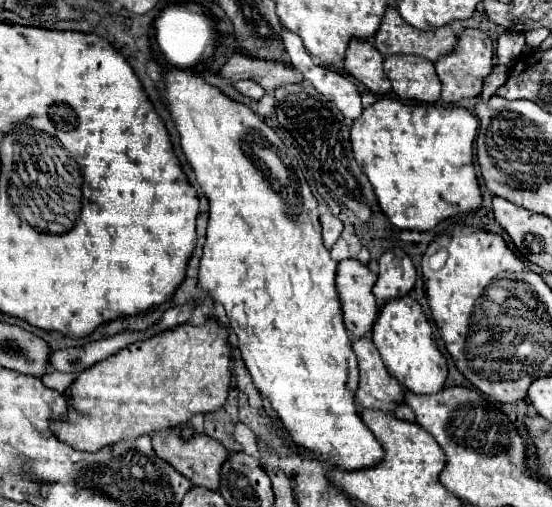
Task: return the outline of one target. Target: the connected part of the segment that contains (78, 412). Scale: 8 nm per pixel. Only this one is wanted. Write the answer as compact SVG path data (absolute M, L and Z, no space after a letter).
M207 321L205 325L177 325L175 329L161 331L149 339L137 341L121 349L119 353L95 363L93 367L81 371L69 387L67 415L65 419L53 419L53 433L67 445L79 451L99 451L107 445L135 439L145 433L167 431L171 427L185 425L193 413L213 413L217 411L229 393L231 369L229 369L229 337L225 327L217 321Z

